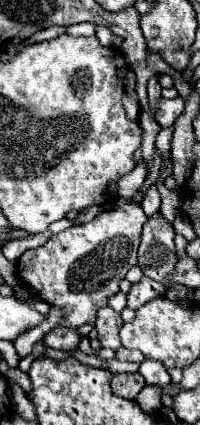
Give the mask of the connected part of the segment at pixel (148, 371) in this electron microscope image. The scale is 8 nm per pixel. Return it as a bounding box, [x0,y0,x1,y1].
[138,360,170,386]

